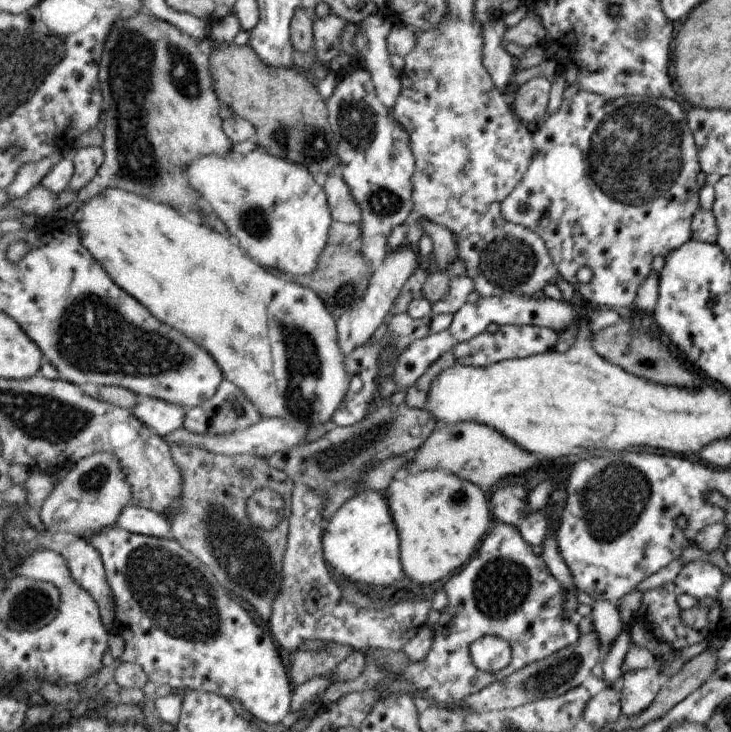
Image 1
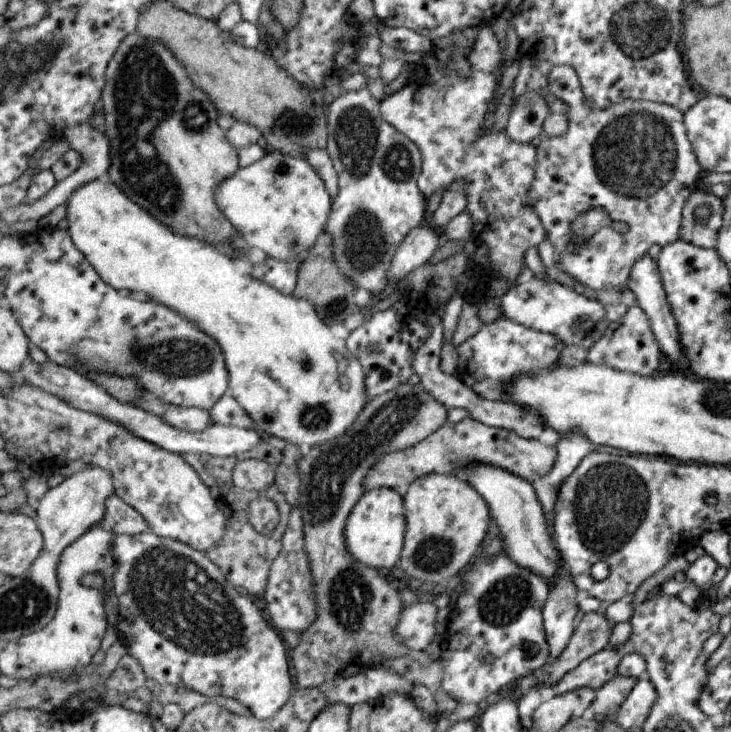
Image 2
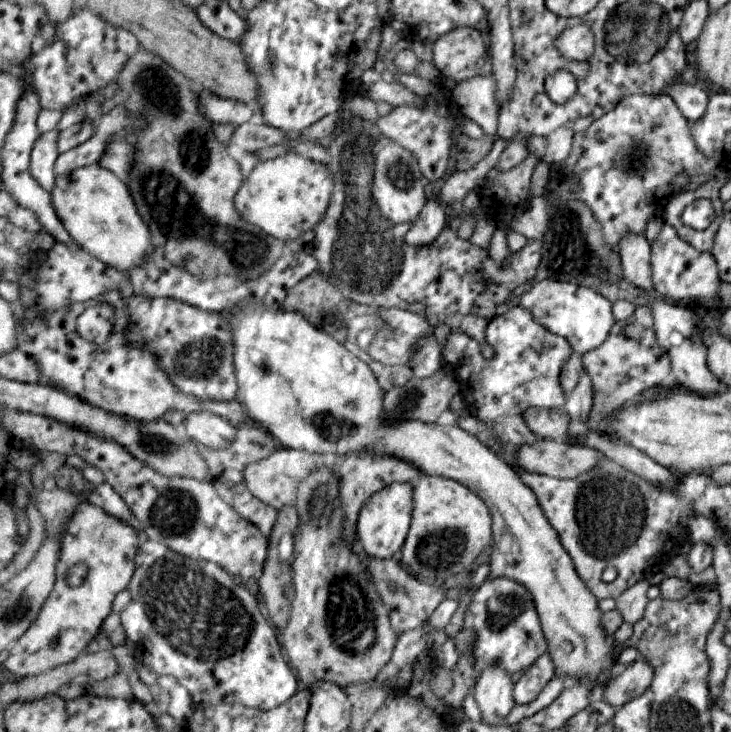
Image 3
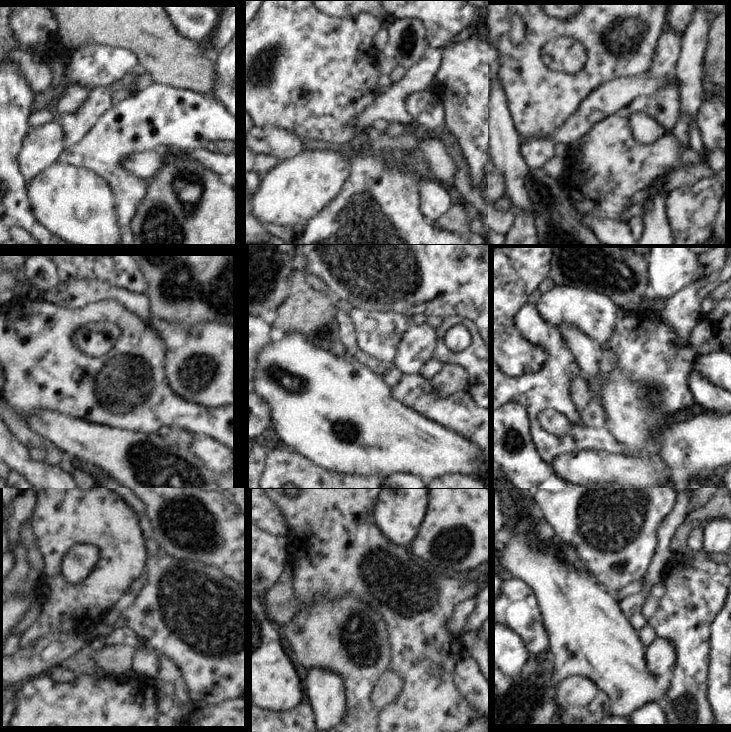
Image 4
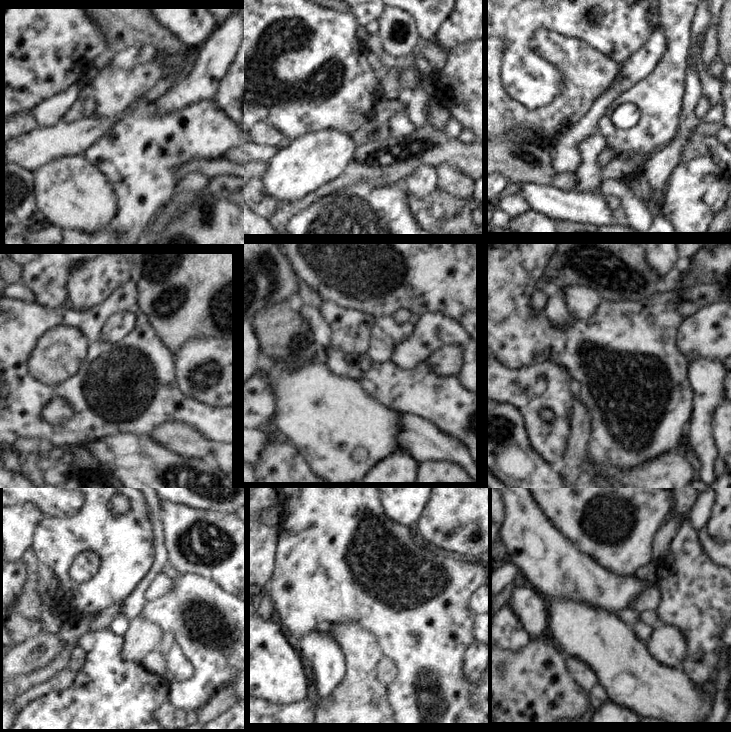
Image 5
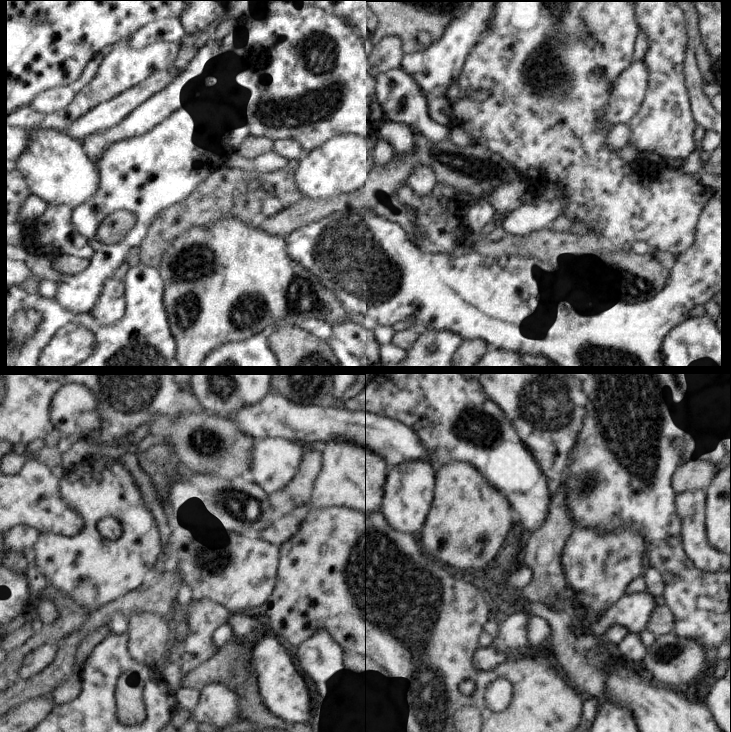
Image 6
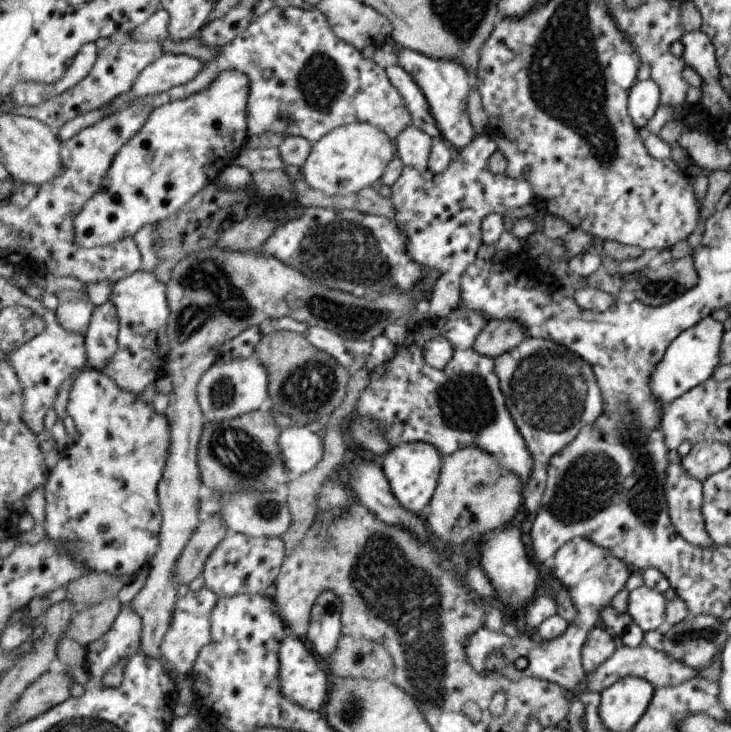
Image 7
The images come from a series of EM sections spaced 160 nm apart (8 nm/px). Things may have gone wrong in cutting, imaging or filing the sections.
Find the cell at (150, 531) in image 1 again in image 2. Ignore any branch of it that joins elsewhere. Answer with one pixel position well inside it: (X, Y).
(125, 520)

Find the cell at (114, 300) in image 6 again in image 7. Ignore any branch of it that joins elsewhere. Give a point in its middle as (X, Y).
(103, 337)

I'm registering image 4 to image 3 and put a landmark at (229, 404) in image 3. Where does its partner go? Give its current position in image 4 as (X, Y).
(217, 416)

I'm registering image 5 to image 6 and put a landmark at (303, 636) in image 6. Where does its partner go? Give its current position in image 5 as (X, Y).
(309, 619)

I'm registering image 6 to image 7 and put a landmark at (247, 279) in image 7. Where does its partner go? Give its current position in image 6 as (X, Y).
(254, 280)

